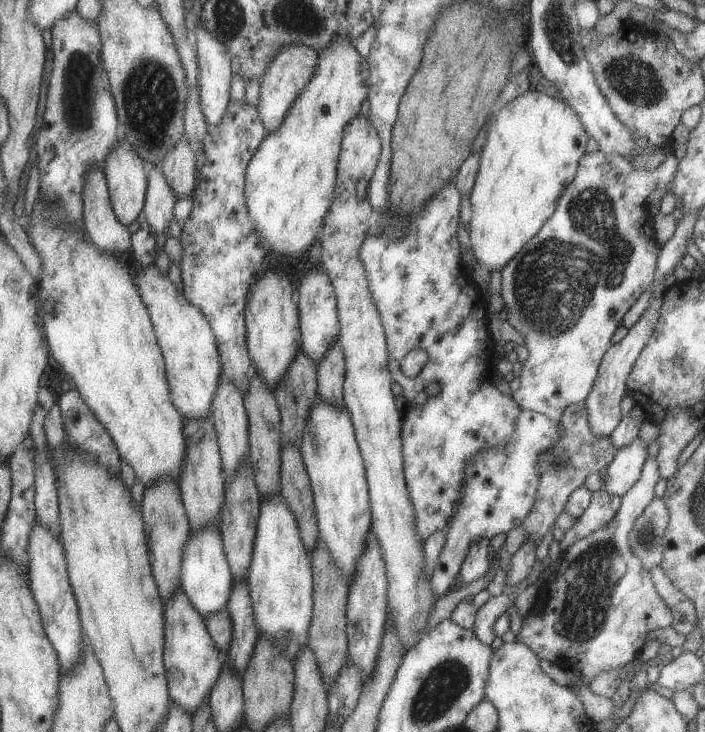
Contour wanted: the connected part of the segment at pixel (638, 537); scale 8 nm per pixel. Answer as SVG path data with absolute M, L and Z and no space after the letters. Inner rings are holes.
M654 498L641 515L635 520L629 536L629 547L634 556L641 562L642 568L651 569L662 560L662 537L668 524L668 511L663 498Z

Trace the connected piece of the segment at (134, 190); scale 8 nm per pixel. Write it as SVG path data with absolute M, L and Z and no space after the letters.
M119 136L118 144L109 152L105 160L104 172L108 196L111 207L117 221L125 228L137 220L144 208L144 201L147 191L147 178L144 163L139 156L126 144L126 141Z

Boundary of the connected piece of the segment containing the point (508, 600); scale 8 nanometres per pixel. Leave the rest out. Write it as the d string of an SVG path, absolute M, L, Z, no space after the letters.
M519 590L511 595L502 593L500 596L490 596L487 602L476 610L476 618L471 630L482 644L491 645L494 639L492 627L495 621L505 613L508 606L514 604L514 599L521 592Z

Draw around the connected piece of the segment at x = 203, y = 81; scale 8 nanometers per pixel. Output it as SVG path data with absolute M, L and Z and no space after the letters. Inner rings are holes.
M197 18L197 24L193 33L195 36L196 56L198 59L197 90L199 96L199 107L210 128L217 127L225 115L226 107L230 102L230 83L232 71L230 68L229 52L223 44L215 41L215 38L205 31L200 24L201 20Z

